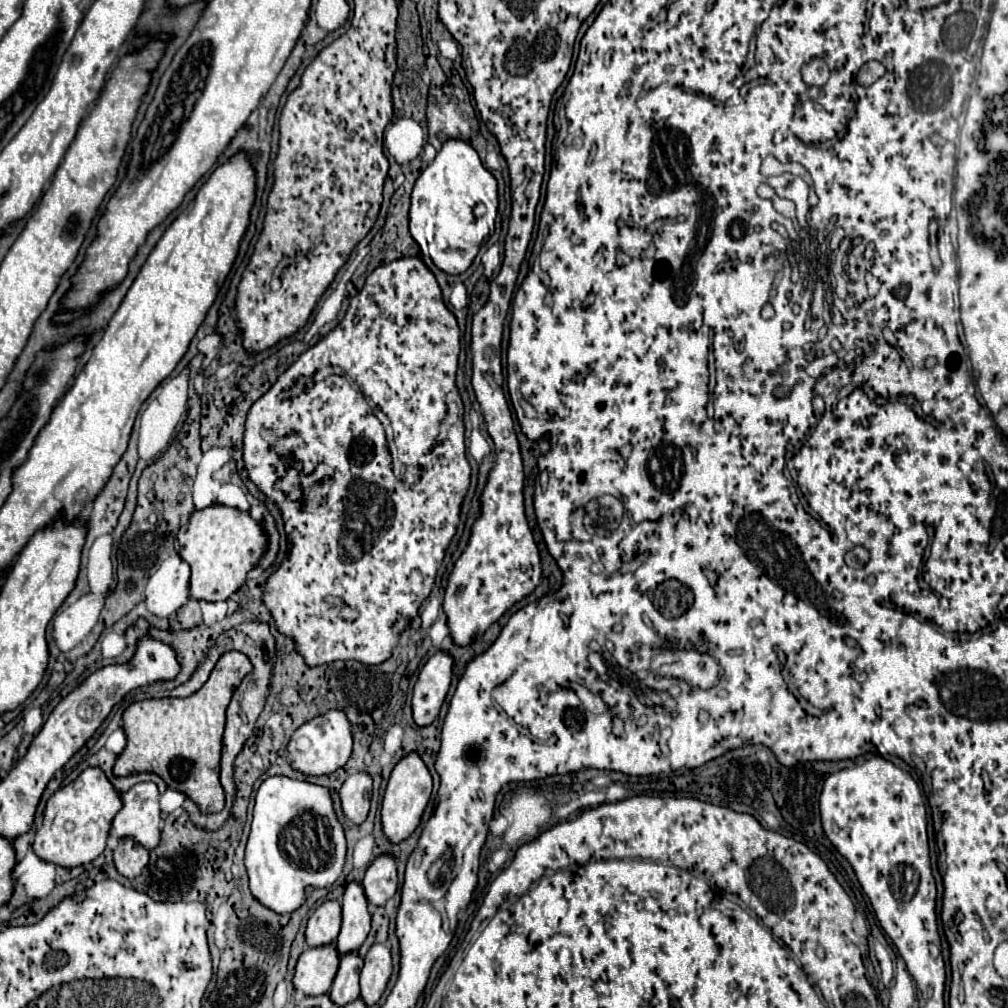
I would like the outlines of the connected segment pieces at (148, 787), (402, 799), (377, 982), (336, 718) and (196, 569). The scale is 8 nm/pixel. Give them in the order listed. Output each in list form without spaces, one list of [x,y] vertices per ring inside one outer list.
[[[138,783],[122,793],[122,809],[110,823],[110,837],[132,837],[146,849],[160,843],[160,805],[154,783]]]
[[[410,753],[392,769],[392,775],[388,779],[384,799],[382,799],[382,811],[380,811],[382,831],[390,843],[400,843],[400,841],[408,839],[412,835],[412,831],[420,825],[420,819],[422,819],[422,813],[430,799],[430,793],[432,793],[430,771],[416,753]]]
[[[372,945],[364,957],[360,971],[360,999],[372,1007],[382,997],[386,983],[392,975],[392,957],[386,945]]]
[[[328,711],[320,717],[314,717],[312,721],[304,723],[294,731],[286,751],[290,757],[290,767],[302,775],[320,777],[334,773],[336,769],[346,765],[352,753],[352,733],[346,715],[342,711]]]
[[[210,505],[194,511],[188,525],[182,525],[178,535],[178,555],[190,565],[190,597],[200,601],[226,601],[246,581],[246,573],[258,565],[266,549],[266,535],[262,525],[250,517],[248,511],[238,511],[226,505]]]

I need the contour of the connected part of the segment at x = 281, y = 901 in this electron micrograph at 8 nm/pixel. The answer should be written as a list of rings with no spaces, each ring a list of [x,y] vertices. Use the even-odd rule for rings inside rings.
[[[268,777],[258,793],[252,815],[252,829],[246,843],[244,865],[250,877],[250,891],[264,907],[288,915],[306,901],[306,887],[330,887],[342,873],[346,861],[346,837],[336,819],[332,797],[326,787],[288,777]]]

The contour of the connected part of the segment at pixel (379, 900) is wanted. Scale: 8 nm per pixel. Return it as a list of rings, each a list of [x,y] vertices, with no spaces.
[[[392,855],[376,857],[362,879],[362,889],[366,891],[368,903],[378,907],[386,905],[386,901],[394,897],[396,887],[398,887],[398,877],[396,877],[394,857]]]

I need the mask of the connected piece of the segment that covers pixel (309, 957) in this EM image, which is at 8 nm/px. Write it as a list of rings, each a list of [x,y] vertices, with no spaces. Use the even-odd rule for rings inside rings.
[[[334,943],[306,949],[296,963],[296,971],[292,977],[294,989],[308,997],[328,993],[338,971],[338,963],[340,957]]]

